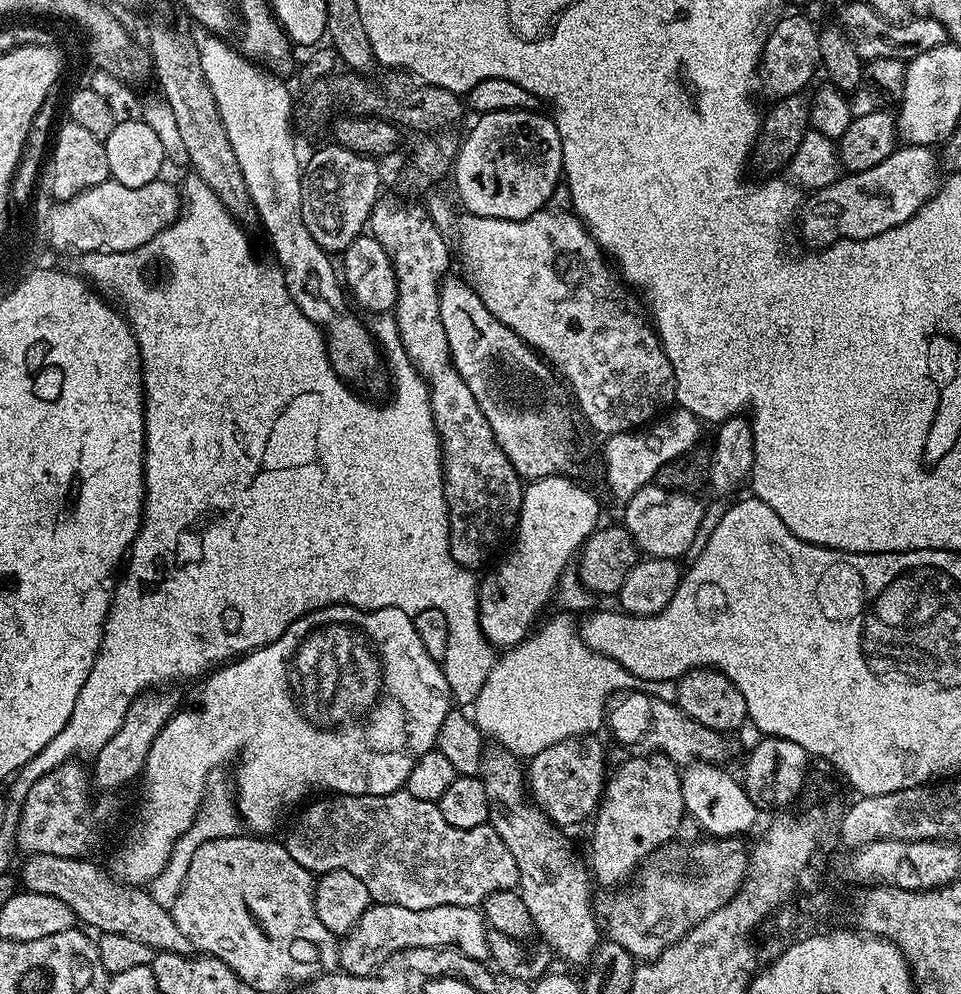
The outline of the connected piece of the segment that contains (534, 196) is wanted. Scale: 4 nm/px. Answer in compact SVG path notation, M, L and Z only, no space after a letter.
M525 110L522 112L486 112L479 117L480 120L468 132L468 137L463 137L460 153L456 155L454 165L454 177L456 176L456 188L460 191L460 200L465 204L467 211L473 216L489 216L490 218L502 218L503 220L524 220L545 207L544 204L556 192L556 183L561 183L564 174L564 163L562 162L562 138L556 129L555 120L547 115L539 116L539 111Z

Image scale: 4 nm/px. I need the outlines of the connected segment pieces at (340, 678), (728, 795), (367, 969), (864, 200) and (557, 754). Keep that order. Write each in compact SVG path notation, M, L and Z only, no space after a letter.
M345 604L319 608L294 621L273 644L257 648L255 652L249 652L217 667L207 673L199 684L200 689L189 700L187 697L186 703L172 715L170 722L162 726L158 738L154 738L154 746L150 746L150 754L146 758L142 773L144 785L140 788L140 809L136 812L136 825L133 826L132 833L125 838L124 845L113 854L110 865L112 875L121 884L147 886L163 870L176 839L186 834L193 818L200 811L206 789L209 787L208 775L215 768L220 768L240 756L240 765L236 768L236 792L234 791L237 813L249 833L272 834L275 833L272 831L275 830L276 823L283 818L284 812L290 811L311 788L325 788L325 793L338 796L381 796L401 791L408 783L410 770L414 770L416 759L436 748L436 735L450 711L450 696L444 683L444 668L434 658L430 658L430 654L426 654L418 634L414 631L412 616L397 608L383 608L373 612L363 612L360 608L351 608Z
M697 761L689 765L681 775L683 782L683 804L685 813L692 817L714 838L732 838L748 831L756 822L760 810L745 794L743 783L721 765L704 764Z
M373 903L339 941L338 968L350 976L370 976L387 964L395 952L414 947L454 948L462 955L487 961L489 931L479 907L430 906L430 910L410 910L406 906Z
M917 144L897 147L890 158L882 158L878 166L870 166L870 170L862 170L851 174L841 175L830 186L815 189L812 196L803 201L798 213L798 232L804 235L804 240L813 249L819 250L828 247L835 240L861 240L874 238L874 234L882 234L891 228L902 226L914 214L918 214L920 207L933 195L942 183L942 164L937 153L932 148L923 148Z
M577 737L563 739L553 747L542 750L537 756L531 757L526 764L526 784L530 789L531 799L537 808L544 811L552 820L553 824L560 828L574 826L586 818L591 819L599 808L603 797L608 769L606 770L606 754L597 737Z

